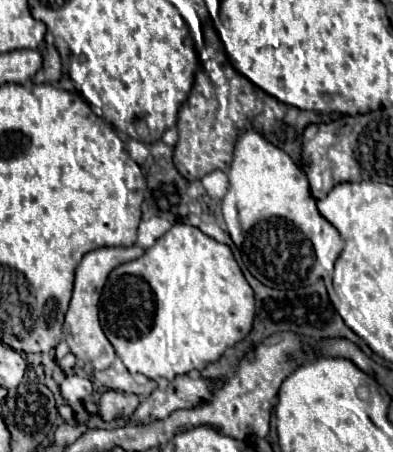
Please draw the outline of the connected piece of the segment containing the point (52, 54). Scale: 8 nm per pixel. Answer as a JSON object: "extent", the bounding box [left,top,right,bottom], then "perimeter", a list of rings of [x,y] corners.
{"extent":[35,46,62,84],"perimeter":[[[44,46],[41,50],[43,56],[42,68],[35,74],[35,84],[55,84],[62,75],[62,64],[59,53],[53,46]]]}

